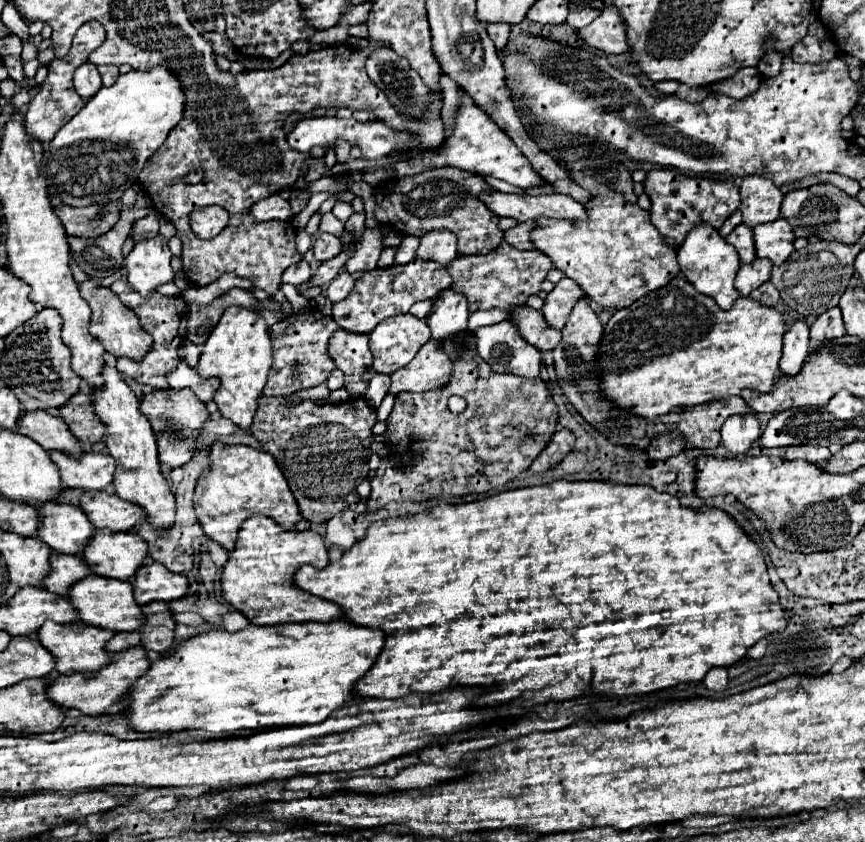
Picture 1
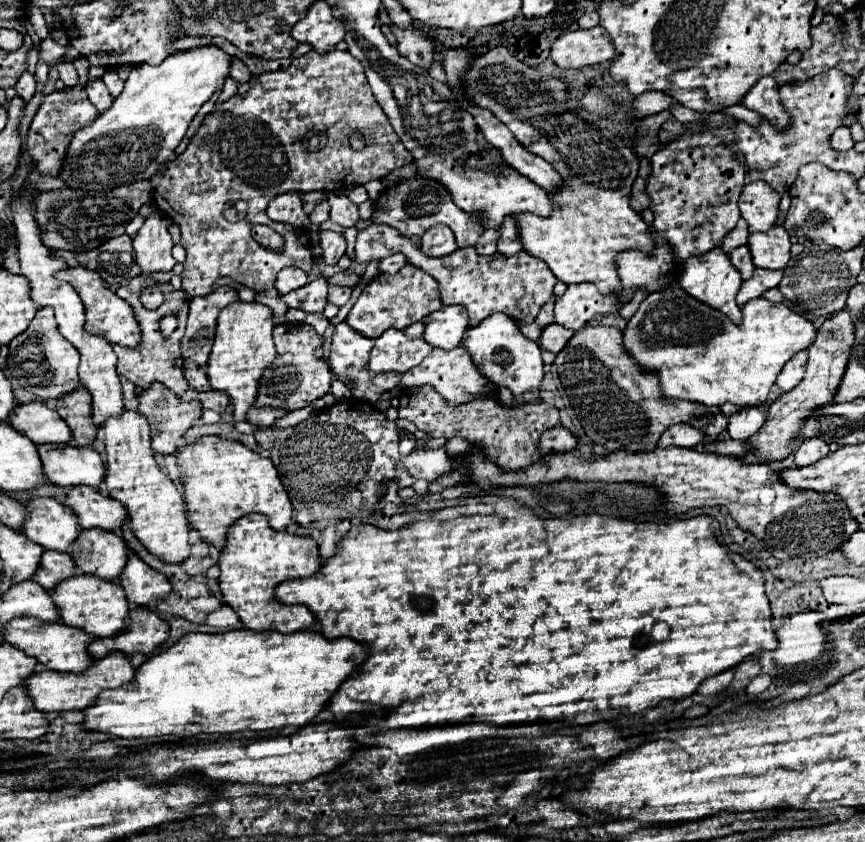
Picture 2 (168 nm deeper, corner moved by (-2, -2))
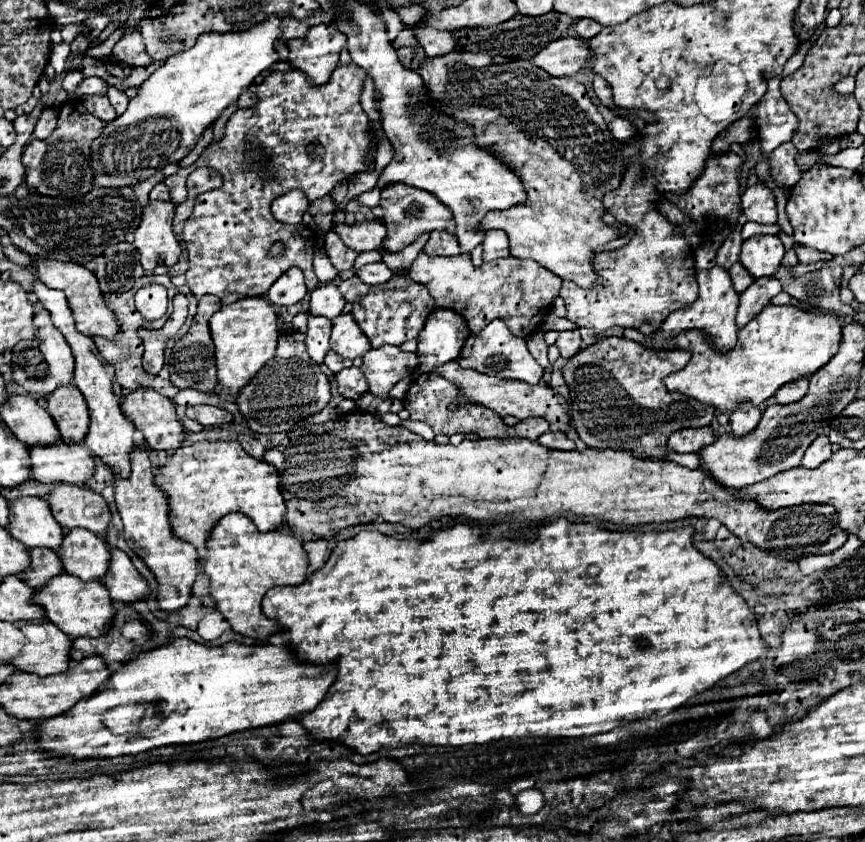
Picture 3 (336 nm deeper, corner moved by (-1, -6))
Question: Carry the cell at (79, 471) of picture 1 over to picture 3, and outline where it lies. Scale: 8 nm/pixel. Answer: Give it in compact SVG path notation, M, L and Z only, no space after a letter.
M33 445L31 447L33 479L39 483L85 485L93 473L93 455L85 445Z

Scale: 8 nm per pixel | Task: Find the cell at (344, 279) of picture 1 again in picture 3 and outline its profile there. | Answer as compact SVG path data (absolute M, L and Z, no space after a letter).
M327 283L327 285L321 285L321 287L313 289L311 303L309 303L309 311L313 315L325 315L325 317L333 319L333 317L337 317L343 311L345 303L347 301L339 293L337 285Z

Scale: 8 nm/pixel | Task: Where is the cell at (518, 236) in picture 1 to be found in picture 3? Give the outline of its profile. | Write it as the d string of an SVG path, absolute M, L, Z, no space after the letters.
M493 229L487 233L483 241L483 261L495 261L501 257L509 257L509 237L505 231Z

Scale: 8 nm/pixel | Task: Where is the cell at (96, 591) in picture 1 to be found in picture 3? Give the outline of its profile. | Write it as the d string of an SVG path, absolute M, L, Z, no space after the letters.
M61 573L45 583L45 587L39 587L39 591L35 593L35 603L39 603L45 609L47 619L71 639L99 637L103 635L103 631L107 631L107 627L111 627L111 619L115 617L113 601L101 581L83 581L69 573Z

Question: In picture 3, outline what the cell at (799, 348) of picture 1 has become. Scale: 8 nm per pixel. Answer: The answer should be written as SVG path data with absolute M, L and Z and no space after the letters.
M805 377L803 379L797 379L795 383L785 383L775 393L775 399L777 399L777 403L793 403L793 401L799 401L807 393L807 387L809 387L809 381Z

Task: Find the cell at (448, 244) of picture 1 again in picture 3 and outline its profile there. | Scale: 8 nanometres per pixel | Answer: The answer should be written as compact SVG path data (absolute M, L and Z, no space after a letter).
M431 231L429 241L427 241L423 253L451 257L451 255L459 255L461 249L459 249L459 243L457 243L457 239L455 239L453 233L447 233L447 231Z

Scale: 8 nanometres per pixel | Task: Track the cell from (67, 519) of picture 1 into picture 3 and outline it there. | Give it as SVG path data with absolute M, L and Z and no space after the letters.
M19 497L11 501L7 531L25 547L59 549L65 531L51 515L51 507L43 497Z

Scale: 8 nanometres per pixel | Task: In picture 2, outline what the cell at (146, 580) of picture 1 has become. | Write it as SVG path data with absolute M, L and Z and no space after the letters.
M128 553L126 565L118 577L126 599L134 605L146 605L150 599L162 599L170 593L170 583L158 571L152 571L138 555Z

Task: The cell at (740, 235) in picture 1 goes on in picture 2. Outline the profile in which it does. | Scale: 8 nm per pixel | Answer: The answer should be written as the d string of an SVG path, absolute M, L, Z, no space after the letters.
M746 245L734 249L734 251L730 253L730 261L732 261L732 265L740 271L740 275L742 275L744 281L752 277L752 273L754 273L756 267L754 267L754 263L752 263L752 257L750 257L750 251L748 251Z

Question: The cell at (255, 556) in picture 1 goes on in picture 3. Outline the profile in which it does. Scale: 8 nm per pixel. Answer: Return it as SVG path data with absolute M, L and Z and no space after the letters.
M243 513L225 515L211 531L205 555L205 573L211 579L211 595L217 601L219 613L231 627L255 641L267 641L281 625L261 611L261 599L275 585L301 585L307 579L309 559L303 545L281 531L261 533L255 523Z

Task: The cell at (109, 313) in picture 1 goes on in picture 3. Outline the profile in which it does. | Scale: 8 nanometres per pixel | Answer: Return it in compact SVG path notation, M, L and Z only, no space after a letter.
M37 259L35 261L37 267L37 277L51 289L63 289L63 293L67 295L69 307L75 315L75 323L77 323L77 331L81 331L83 335L89 337L103 337L103 339L115 339L115 335L119 333L119 323L115 321L113 311L107 307L103 293L99 289L99 281L95 279L95 275L85 269L83 265L75 265L75 263L63 263L63 261L55 261L55 259Z

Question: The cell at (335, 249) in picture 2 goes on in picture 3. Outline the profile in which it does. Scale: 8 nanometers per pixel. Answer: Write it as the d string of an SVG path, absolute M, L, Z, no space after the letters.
M333 229L327 231L327 235L325 235L325 251L337 271L351 269L353 261L357 257L357 253L351 251L349 247L345 247L345 243L339 239L339 235Z

